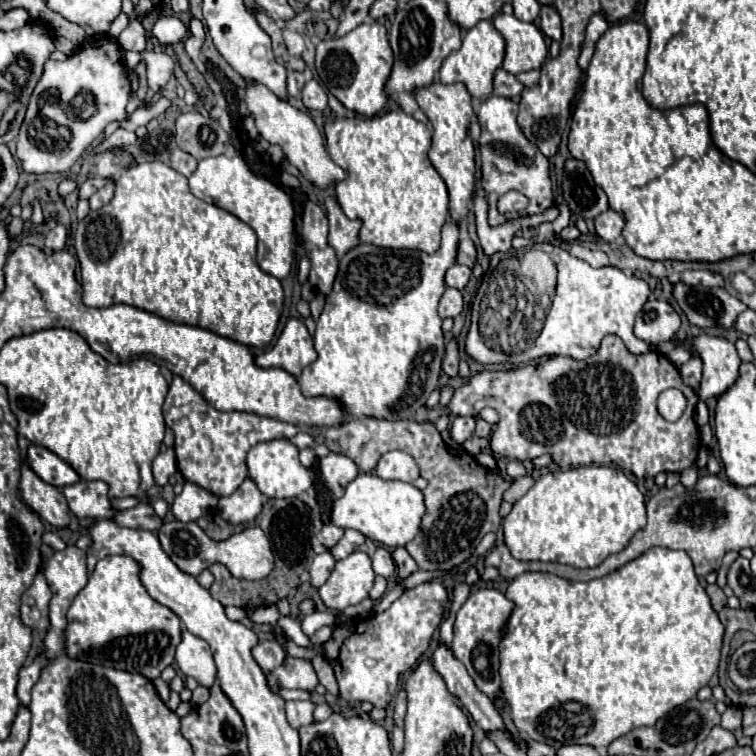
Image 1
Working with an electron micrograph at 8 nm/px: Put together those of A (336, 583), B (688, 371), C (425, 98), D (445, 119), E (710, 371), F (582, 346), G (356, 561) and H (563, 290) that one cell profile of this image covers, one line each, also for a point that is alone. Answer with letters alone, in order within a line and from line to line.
A G
B
C D
E
F H

